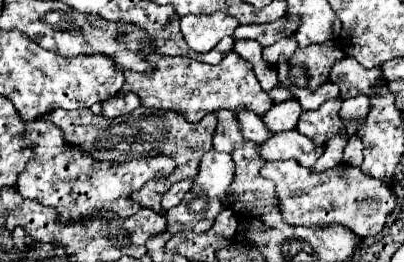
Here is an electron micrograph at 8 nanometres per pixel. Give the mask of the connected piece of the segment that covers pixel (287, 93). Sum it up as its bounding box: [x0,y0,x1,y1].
[269,81,293,103]

